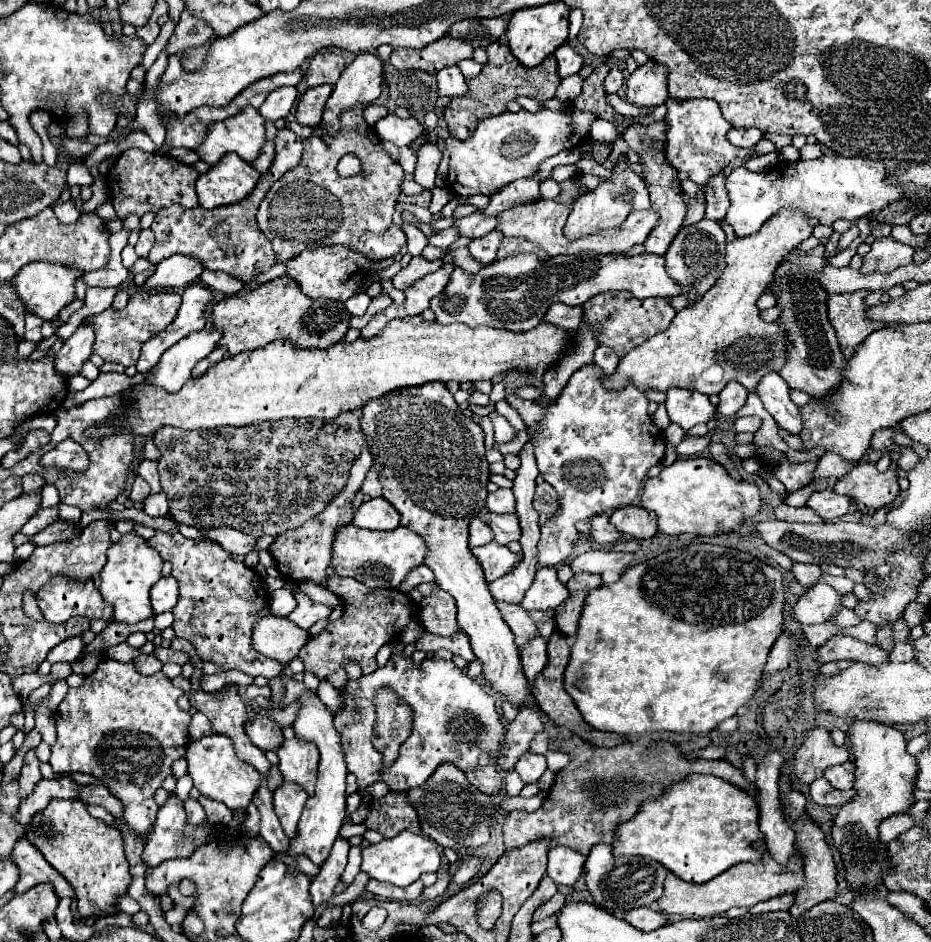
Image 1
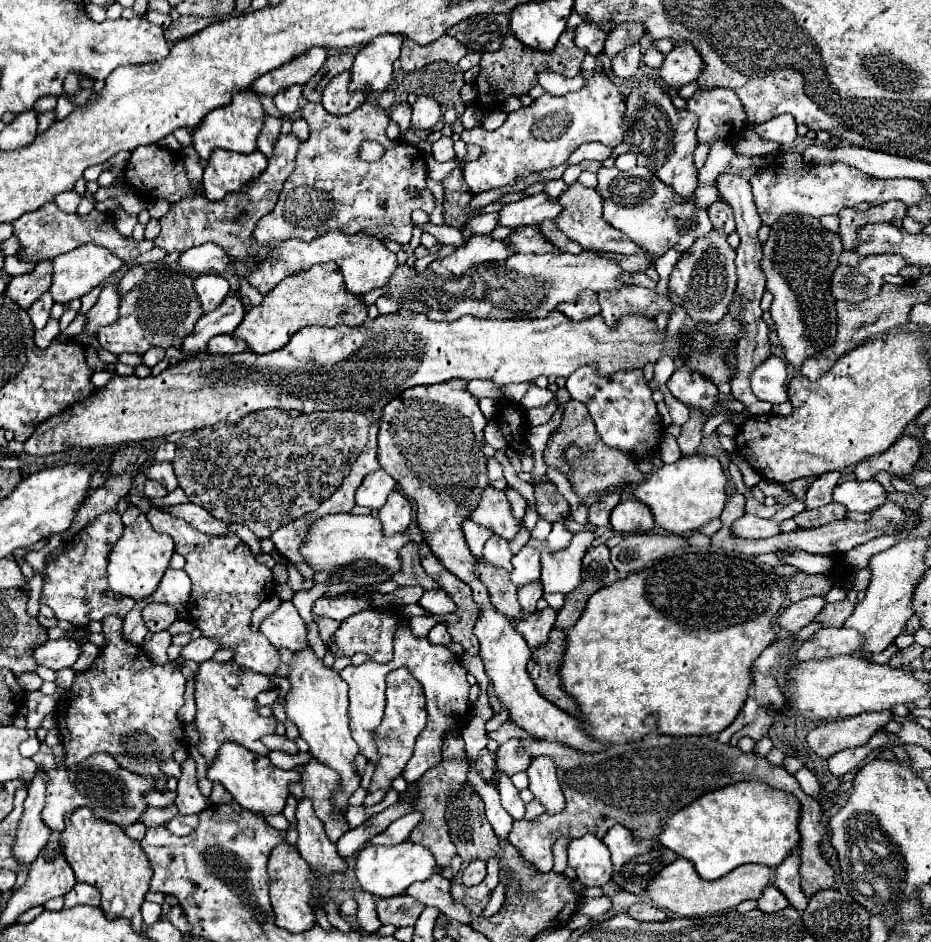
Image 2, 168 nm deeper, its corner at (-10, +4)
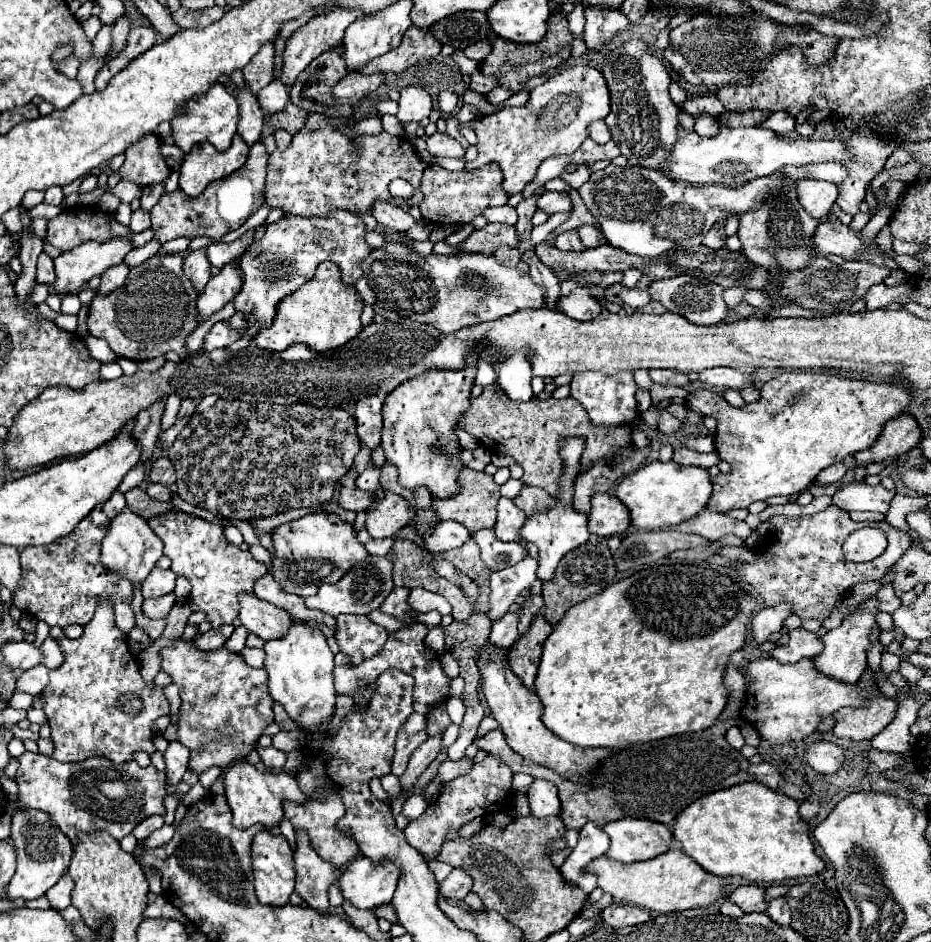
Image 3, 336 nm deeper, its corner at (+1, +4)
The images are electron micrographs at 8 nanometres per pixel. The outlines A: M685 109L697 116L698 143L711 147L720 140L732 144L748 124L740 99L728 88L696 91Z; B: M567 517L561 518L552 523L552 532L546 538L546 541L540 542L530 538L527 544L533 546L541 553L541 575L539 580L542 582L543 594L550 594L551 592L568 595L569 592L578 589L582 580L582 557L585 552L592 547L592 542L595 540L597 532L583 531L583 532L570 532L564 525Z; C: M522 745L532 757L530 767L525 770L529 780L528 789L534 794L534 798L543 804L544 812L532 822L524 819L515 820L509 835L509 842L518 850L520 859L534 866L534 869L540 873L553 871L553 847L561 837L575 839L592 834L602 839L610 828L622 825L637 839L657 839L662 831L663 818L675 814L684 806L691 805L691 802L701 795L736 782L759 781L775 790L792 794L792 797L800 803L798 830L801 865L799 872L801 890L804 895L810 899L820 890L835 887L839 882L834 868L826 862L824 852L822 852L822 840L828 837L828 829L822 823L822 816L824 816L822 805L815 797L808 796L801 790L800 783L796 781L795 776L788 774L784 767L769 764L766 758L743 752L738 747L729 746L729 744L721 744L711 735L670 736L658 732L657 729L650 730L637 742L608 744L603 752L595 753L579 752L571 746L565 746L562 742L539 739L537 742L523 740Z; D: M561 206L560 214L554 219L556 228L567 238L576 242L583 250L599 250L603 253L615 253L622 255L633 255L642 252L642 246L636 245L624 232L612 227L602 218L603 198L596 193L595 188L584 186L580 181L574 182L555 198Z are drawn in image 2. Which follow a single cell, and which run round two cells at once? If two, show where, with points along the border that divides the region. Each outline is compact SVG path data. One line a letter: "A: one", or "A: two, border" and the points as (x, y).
A: one
B: two, border (574, 533), (564, 549), (547, 551), (544, 548), (545, 541)
C: two, border (532, 758), (547, 756), (555, 764), (564, 797), (564, 806), (558, 813), (544, 812)
D: one

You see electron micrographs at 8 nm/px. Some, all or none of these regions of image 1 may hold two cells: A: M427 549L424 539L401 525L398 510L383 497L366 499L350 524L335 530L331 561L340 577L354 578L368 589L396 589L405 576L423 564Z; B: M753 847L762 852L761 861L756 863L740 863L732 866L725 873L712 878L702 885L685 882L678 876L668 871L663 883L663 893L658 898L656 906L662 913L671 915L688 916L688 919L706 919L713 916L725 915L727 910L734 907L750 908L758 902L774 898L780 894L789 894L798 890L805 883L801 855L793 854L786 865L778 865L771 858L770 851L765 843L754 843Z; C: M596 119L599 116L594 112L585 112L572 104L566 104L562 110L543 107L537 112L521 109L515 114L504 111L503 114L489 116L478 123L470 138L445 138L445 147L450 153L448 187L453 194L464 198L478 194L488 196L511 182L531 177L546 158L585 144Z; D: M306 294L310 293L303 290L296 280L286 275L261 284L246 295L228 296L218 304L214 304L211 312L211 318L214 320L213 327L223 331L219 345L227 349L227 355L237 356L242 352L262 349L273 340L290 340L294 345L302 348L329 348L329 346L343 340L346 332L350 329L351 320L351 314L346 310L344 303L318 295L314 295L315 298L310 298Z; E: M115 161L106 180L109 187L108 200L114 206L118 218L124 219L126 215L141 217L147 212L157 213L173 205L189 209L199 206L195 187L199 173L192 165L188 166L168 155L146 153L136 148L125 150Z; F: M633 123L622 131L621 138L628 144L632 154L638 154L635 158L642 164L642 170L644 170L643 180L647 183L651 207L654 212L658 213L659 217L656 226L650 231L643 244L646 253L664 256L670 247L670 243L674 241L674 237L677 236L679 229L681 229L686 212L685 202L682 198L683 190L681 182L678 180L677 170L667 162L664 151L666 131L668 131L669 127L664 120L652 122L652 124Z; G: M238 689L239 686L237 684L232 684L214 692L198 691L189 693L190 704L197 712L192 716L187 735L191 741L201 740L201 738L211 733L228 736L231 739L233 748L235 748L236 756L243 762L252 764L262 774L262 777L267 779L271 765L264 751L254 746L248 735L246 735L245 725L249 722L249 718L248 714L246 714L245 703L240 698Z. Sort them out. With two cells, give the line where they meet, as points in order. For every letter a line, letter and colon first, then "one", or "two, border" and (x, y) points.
A: two, border (351, 523), (371, 530), (390, 530), (401, 525)
B: one
C: one
D: one
E: one
F: one
G: two, border (197, 712), (201, 712), (208, 718), (210, 729), (213, 732)

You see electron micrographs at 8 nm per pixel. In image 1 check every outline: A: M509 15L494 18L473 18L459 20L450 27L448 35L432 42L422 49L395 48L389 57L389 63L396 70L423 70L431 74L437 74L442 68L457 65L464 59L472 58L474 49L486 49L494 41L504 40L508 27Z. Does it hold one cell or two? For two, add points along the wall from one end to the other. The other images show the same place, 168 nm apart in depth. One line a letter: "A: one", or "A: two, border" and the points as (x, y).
A: two, border (448, 35), (467, 42), (474, 48)

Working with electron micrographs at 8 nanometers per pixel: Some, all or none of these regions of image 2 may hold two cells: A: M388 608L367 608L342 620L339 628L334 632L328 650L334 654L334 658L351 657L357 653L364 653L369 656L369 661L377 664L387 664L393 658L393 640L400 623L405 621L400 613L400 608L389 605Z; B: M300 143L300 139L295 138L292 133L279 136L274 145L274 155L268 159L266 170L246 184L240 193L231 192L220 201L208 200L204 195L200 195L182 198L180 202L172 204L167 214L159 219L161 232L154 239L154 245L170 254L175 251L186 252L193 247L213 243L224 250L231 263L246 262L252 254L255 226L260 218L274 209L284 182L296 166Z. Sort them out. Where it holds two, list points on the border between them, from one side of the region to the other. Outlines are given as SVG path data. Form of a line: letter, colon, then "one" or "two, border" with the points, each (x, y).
A: one
B: one

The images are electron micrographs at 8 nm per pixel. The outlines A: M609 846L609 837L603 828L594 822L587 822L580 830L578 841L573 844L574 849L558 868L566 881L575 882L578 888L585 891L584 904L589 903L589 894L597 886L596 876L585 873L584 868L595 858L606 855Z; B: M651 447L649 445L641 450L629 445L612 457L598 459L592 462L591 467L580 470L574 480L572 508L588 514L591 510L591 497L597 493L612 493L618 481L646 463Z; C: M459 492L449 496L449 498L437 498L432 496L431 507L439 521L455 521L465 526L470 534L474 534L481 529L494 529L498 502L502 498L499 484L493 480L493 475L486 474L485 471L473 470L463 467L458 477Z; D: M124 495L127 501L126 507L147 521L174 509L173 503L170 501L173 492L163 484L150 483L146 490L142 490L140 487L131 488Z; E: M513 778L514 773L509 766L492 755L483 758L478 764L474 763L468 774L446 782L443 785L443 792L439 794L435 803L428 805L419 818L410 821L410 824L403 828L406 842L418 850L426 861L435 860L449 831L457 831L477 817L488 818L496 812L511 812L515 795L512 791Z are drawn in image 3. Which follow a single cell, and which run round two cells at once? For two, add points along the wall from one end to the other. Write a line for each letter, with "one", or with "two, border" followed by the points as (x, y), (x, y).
A: one
B: one
C: one
D: two, border (146, 490), (155, 499), (170, 501)
E: one

